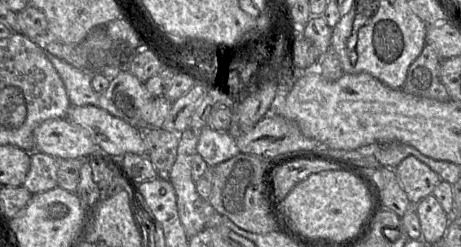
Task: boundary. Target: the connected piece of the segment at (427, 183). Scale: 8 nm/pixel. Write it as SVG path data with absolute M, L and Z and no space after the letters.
M413 156L406 157L395 173L413 206L432 195L442 181L435 171Z

